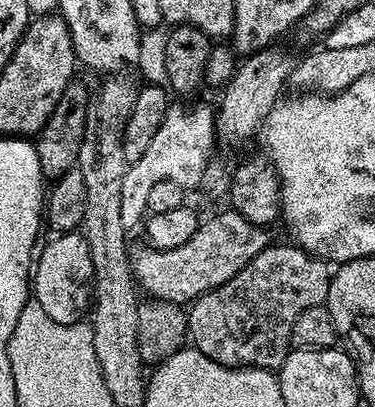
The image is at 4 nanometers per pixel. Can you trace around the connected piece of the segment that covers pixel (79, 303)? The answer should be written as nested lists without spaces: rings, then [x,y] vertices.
[[[79,231],[59,233],[52,239],[37,257],[32,274],[32,296],[52,320],[60,324],[76,323],[85,317],[92,302],[93,261],[89,244]]]

